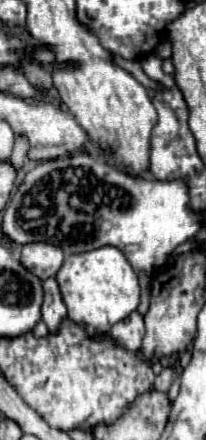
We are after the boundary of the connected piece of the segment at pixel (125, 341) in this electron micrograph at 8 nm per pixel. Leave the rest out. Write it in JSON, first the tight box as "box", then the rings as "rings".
{"box":[109,311,145,351],"rings":[[[133,311],[133,315],[125,317],[123,321],[115,323],[111,329],[109,329],[109,335],[121,343],[125,349],[129,351],[137,351],[143,343],[143,337],[145,337],[145,325],[143,325],[143,317]]]}

